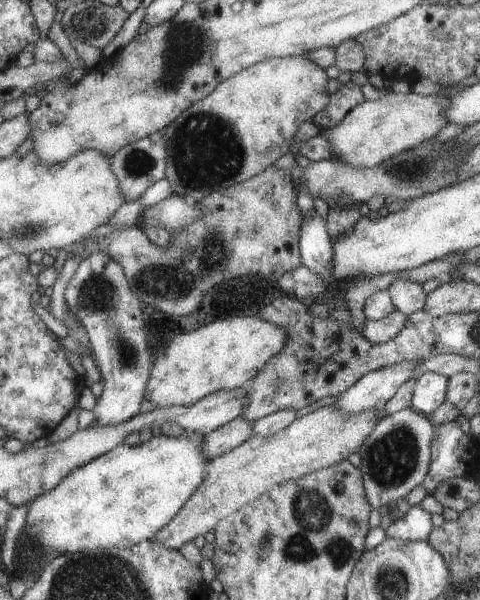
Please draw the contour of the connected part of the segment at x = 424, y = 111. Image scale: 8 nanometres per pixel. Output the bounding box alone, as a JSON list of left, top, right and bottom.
[323,91,450,167]

